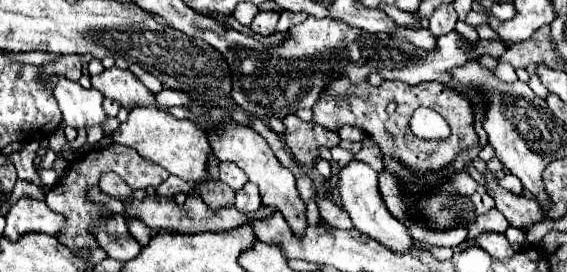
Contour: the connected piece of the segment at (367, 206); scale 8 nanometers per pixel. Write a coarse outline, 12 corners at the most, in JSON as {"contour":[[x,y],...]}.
{"contour":[[352,158],[338,192],[354,228],[396,254],[430,252],[380,200],[378,174]]}

